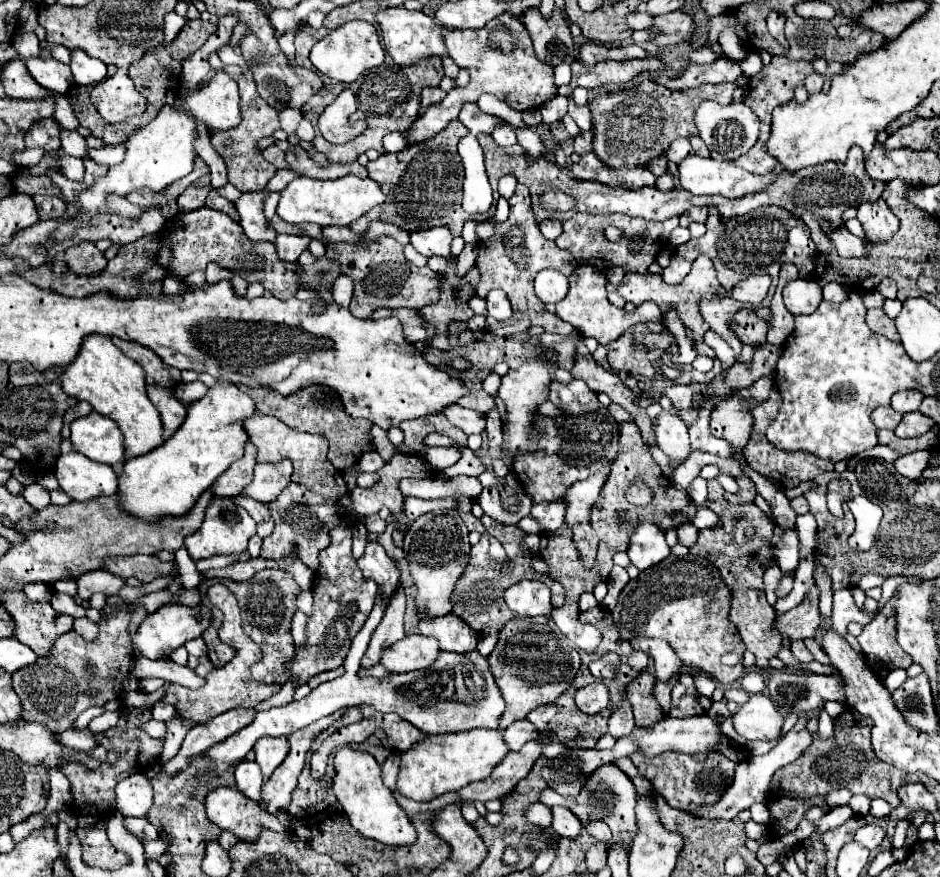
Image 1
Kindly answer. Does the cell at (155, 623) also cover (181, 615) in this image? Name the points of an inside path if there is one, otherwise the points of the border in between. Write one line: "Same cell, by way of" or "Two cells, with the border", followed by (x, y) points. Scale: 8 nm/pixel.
Same cell, by way of (168, 621)

